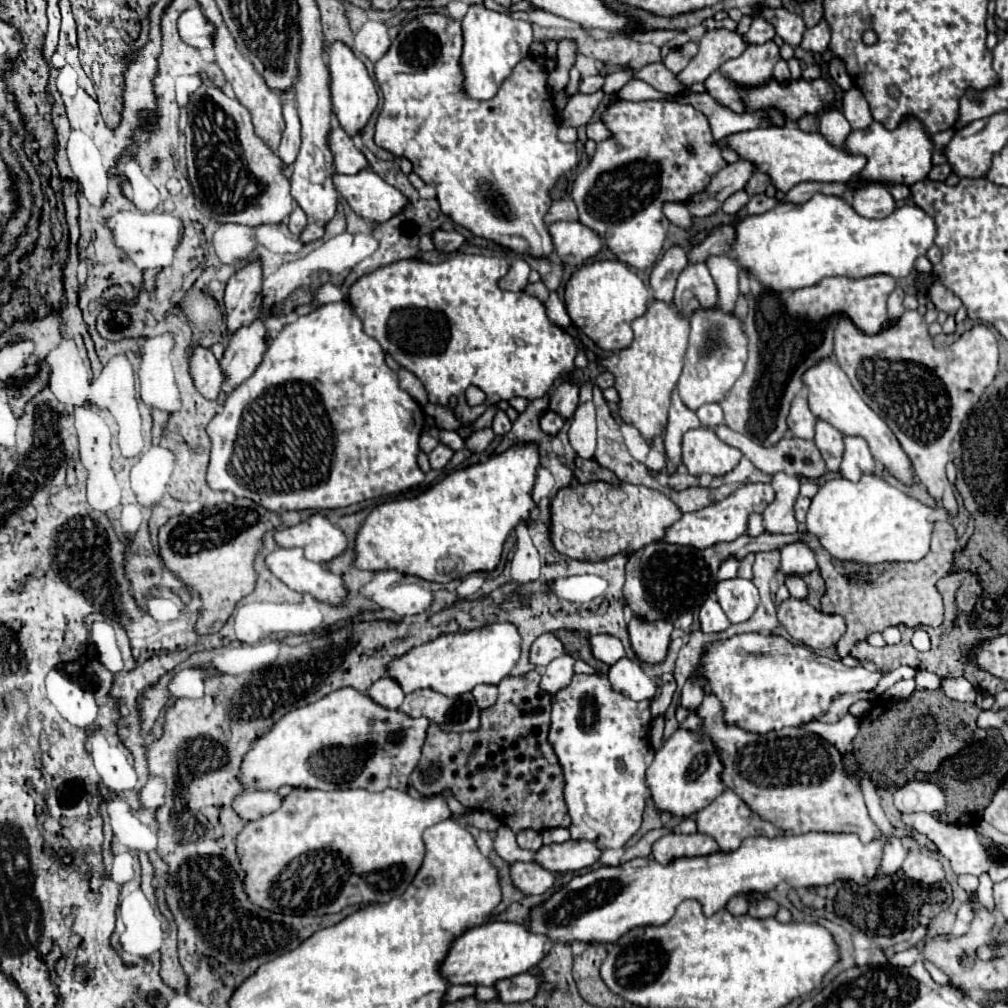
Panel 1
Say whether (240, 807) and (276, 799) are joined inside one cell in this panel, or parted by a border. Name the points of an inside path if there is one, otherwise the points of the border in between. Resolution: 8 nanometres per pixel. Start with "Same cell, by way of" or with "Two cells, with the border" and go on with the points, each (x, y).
Same cell, by way of (258, 802)

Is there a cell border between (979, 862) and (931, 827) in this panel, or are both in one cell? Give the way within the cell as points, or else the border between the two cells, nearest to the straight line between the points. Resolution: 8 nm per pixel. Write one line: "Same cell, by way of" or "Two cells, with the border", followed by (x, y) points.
Same cell, by way of (958, 844)

